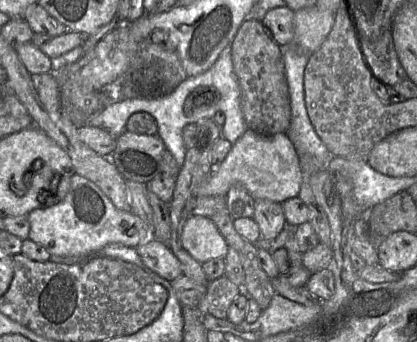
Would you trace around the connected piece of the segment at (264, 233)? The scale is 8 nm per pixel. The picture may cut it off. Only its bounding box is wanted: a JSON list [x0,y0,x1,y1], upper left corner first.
[253,199,287,240]

